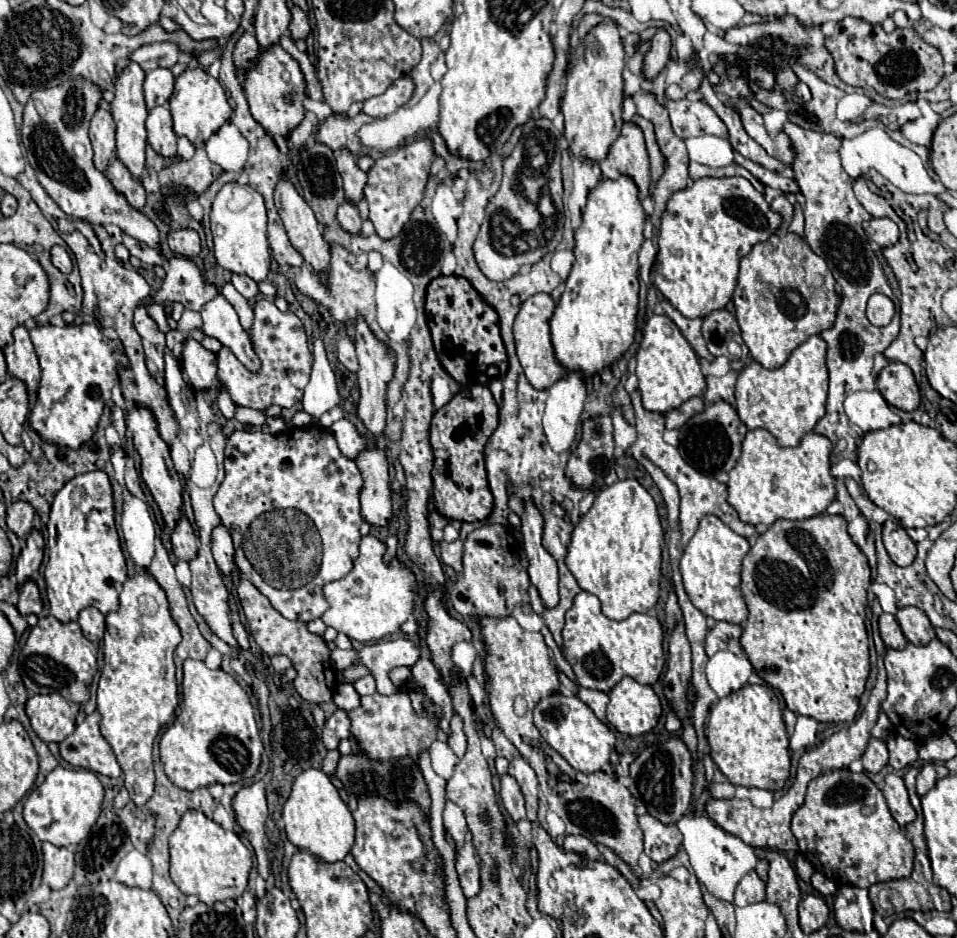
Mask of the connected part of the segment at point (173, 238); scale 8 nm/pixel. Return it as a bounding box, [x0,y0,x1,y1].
[168,229,200,259]

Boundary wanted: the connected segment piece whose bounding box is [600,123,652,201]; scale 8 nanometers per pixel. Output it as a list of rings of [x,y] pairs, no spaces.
[[[624,123],[620,137],[614,141],[608,157],[600,163],[600,167],[606,179],[618,179],[620,175],[628,175],[638,187],[640,201],[650,195],[652,177],[648,153],[644,147],[642,131],[634,123]]]

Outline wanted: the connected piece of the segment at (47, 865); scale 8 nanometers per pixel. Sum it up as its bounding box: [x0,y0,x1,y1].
[42,843,74,889]

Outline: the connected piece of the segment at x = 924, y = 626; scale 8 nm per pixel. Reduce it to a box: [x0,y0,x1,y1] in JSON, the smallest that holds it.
[896,607,934,645]

